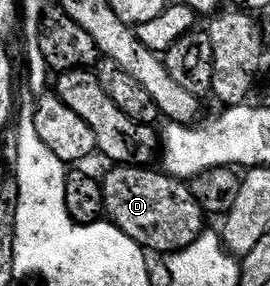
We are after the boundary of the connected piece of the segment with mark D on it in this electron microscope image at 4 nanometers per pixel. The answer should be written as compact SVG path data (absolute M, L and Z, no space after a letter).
M112 166L109 169L109 172L102 176L104 211L107 219L115 224L118 230L122 230L122 234L126 234L131 240L138 242L141 248L149 253L180 252L206 231L206 224L204 224L206 213L194 198L191 187L185 181L177 180L175 176L170 176L163 170L155 172L155 167L152 166Z

